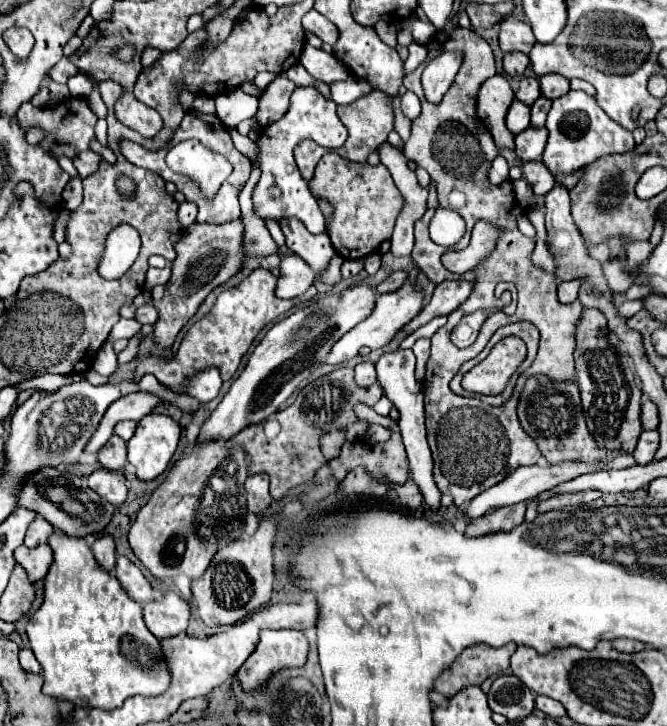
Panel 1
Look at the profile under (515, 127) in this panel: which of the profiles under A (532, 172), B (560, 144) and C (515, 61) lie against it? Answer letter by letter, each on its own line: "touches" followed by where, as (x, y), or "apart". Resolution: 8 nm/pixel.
A: apart
B: apart
C: apart

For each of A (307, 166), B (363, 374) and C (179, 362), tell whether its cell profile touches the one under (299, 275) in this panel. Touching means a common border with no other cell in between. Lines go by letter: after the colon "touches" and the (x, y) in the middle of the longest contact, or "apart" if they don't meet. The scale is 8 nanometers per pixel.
A: apart
B: apart
C: touches (279, 296)

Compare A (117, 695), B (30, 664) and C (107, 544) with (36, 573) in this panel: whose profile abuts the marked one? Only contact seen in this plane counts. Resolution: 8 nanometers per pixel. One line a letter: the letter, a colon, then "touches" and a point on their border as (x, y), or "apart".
A: touches (52, 558)
B: apart
C: apart

